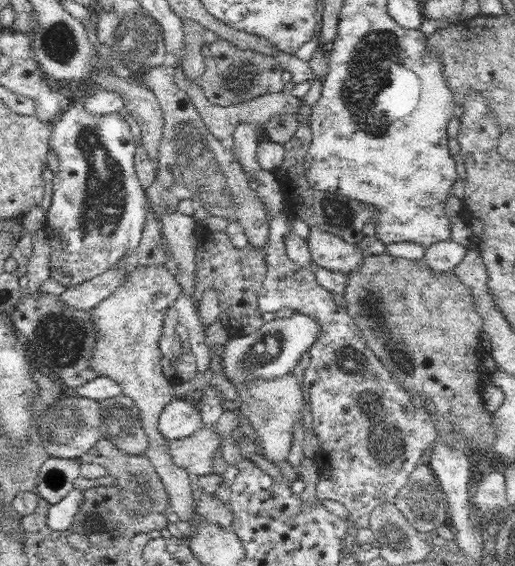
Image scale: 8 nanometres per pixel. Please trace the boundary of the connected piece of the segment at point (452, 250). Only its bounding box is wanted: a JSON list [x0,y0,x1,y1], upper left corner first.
[424,239,467,274]

